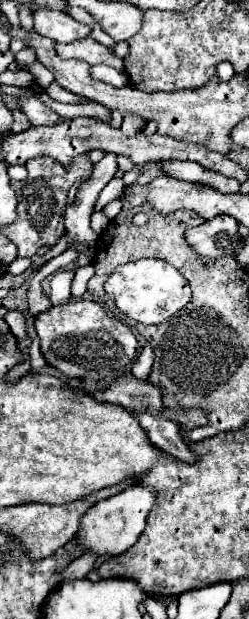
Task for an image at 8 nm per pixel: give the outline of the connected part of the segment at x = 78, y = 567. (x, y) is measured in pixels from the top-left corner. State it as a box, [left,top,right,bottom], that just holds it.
[61,553,95,581]

